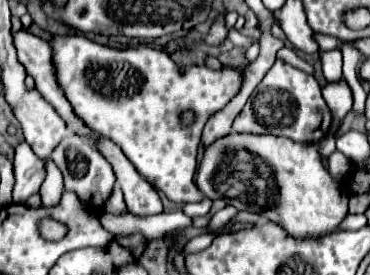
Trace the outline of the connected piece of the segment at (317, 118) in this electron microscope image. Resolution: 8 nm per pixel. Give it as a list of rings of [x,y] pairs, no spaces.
[[[277,59],[267,71],[259,87],[249,97],[243,111],[233,121],[233,133],[269,133],[283,135],[299,143],[315,143],[327,135],[331,127],[329,109],[321,97],[321,87],[313,75],[291,67],[287,61]]]

